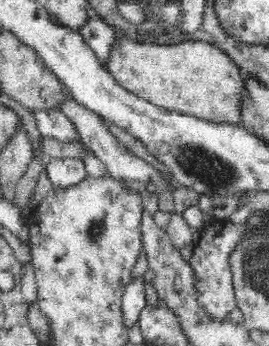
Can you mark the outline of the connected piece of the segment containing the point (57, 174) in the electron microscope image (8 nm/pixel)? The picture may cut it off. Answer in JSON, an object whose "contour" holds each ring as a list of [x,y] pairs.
{"contour":[[[52,157],[48,159],[46,174],[54,188],[66,189],[84,180],[87,173],[81,158]]]}

